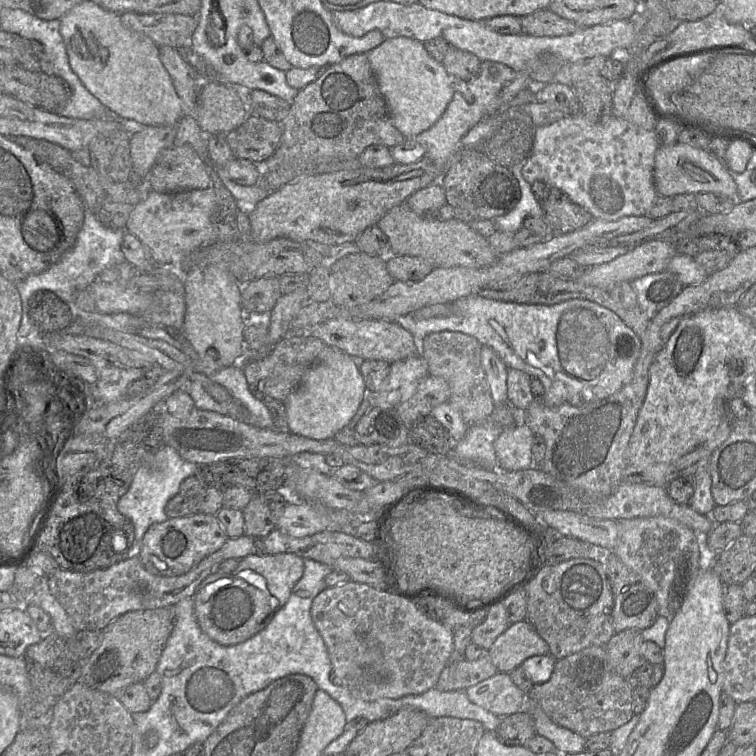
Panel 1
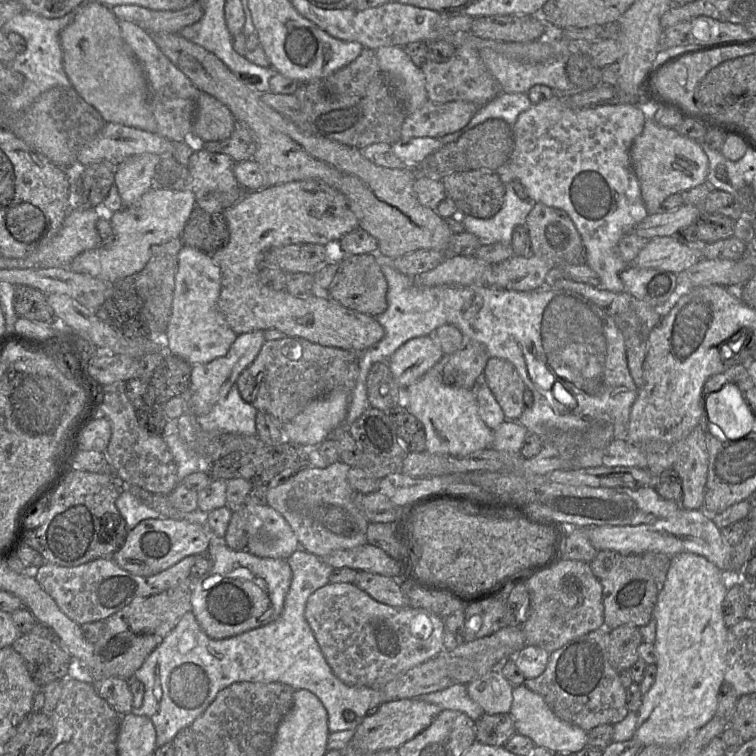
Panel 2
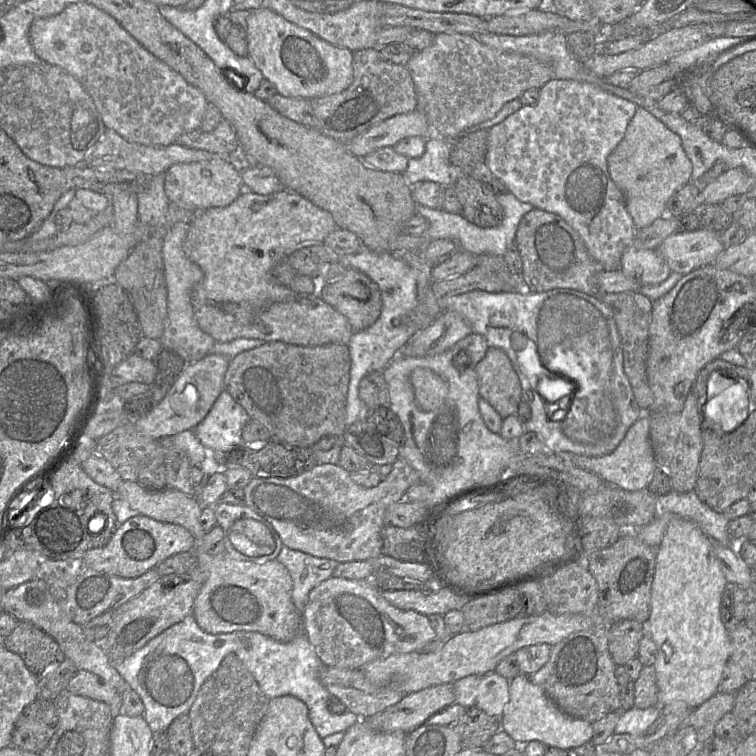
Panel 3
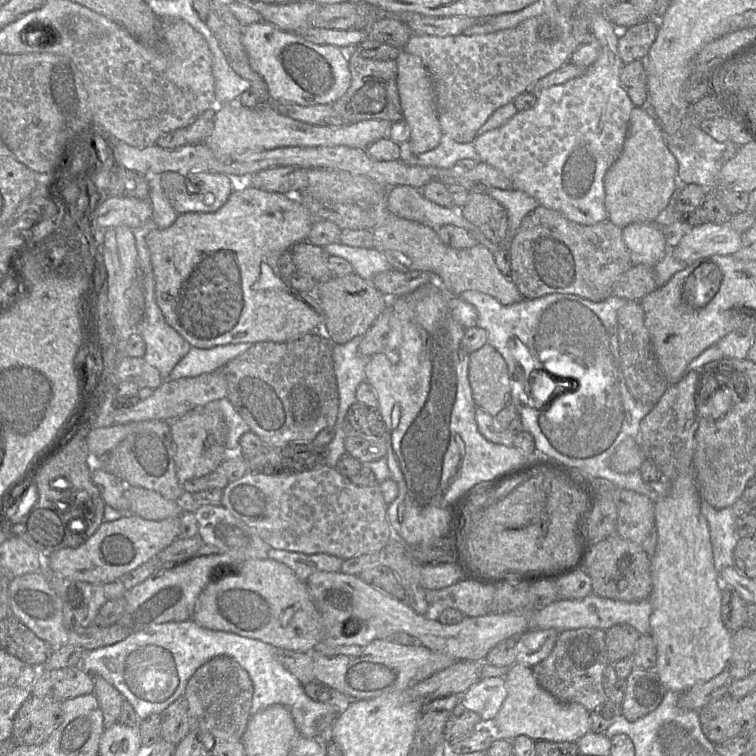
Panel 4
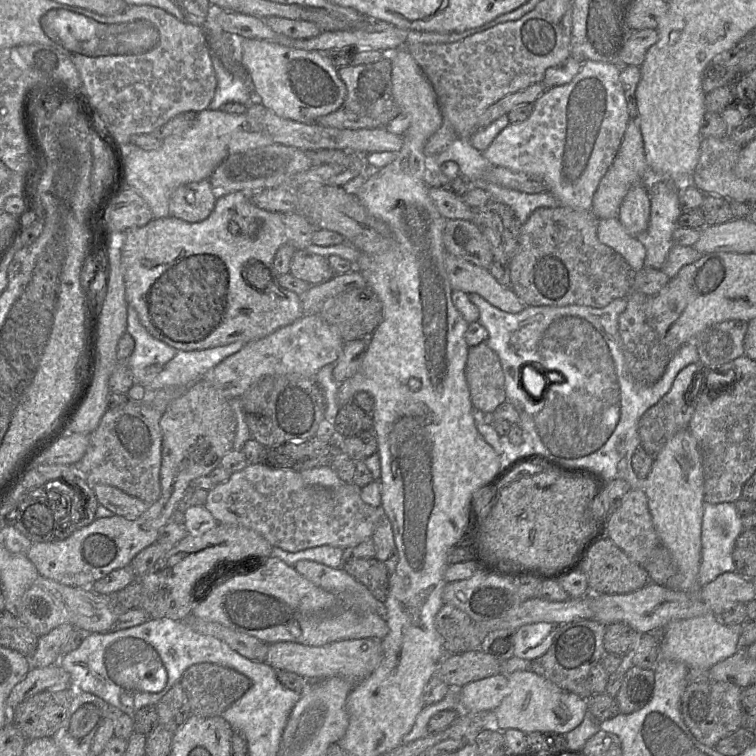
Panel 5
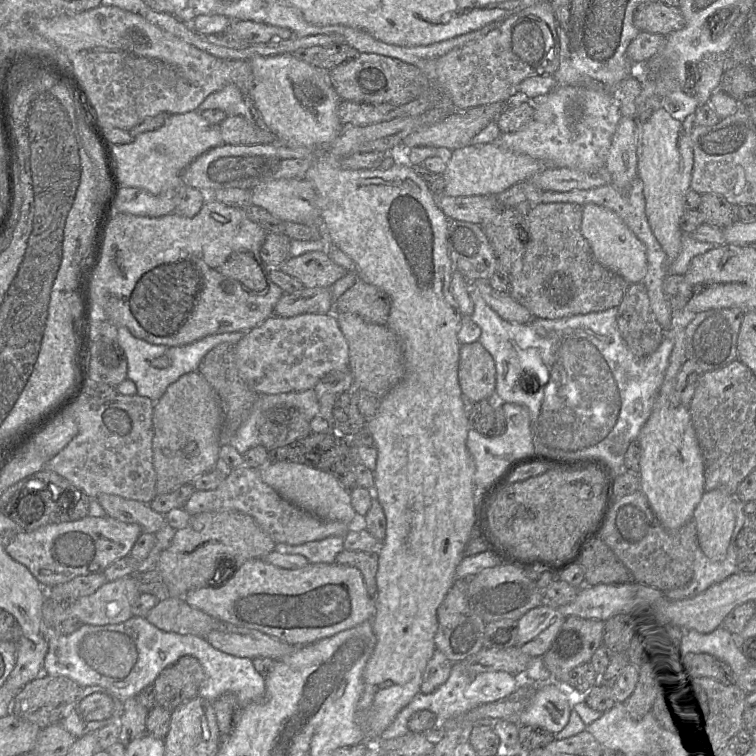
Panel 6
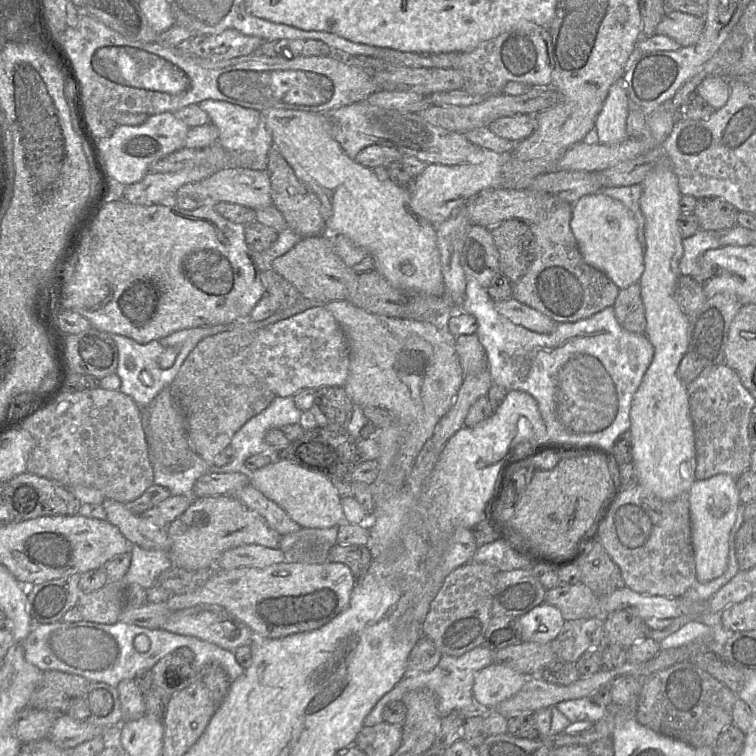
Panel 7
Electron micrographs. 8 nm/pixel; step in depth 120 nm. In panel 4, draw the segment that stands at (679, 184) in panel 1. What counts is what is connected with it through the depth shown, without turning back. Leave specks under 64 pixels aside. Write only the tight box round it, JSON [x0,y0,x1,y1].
[604,107,678,230]

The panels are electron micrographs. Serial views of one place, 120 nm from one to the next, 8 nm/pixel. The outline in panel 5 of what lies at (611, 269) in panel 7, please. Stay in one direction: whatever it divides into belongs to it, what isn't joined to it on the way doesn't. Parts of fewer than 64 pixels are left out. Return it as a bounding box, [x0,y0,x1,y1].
[597,218,646,272]

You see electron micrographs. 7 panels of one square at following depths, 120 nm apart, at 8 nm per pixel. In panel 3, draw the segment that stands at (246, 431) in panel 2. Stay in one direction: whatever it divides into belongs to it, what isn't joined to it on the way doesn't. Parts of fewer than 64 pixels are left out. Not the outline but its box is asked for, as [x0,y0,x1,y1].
[194,390,249,453]

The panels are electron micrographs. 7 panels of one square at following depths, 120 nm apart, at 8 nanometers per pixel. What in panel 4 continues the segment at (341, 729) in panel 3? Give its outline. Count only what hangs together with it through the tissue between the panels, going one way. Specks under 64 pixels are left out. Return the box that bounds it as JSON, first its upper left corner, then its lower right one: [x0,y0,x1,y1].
[78,619,344,738]

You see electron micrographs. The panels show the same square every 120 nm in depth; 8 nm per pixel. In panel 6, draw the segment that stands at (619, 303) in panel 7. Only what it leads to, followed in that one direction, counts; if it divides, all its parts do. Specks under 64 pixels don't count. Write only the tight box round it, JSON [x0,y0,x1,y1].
[617,282,664,357]

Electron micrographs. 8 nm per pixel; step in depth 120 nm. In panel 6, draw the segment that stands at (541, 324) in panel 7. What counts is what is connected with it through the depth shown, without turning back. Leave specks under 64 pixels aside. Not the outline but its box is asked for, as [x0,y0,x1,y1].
[469,279,534,324]

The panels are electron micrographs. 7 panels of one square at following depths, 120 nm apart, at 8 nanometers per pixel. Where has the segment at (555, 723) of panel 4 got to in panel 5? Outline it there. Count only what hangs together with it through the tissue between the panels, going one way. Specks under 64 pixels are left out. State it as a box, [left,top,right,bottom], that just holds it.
[494,671,587,735]

